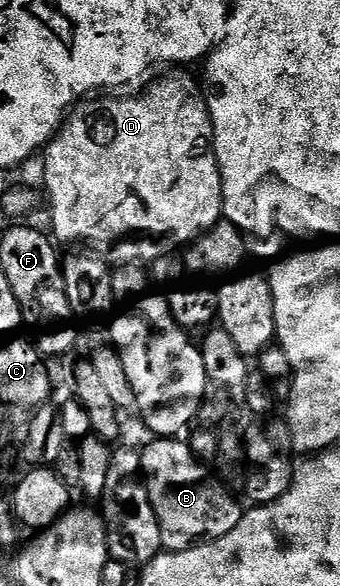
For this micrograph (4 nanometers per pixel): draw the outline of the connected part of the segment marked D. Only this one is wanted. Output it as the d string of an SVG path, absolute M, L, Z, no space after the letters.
M165 71L162 73L165 74L158 81L151 82L138 97L117 97L114 101L86 100L84 104L77 107L82 107L82 109L74 108L68 114L63 125L65 137L54 136L53 140L44 146L45 193L49 196L49 221L53 224L54 234L52 233L52 236L58 242L86 241L87 244L94 245L94 247L89 247L96 250L98 254L107 252L112 245L117 245L120 241L127 240L128 237L142 237L145 241L174 241L175 244L185 247L196 241L201 234L206 233L215 222L222 220L221 176L213 154L213 124L202 86L199 84L198 78L196 81L189 71Z

